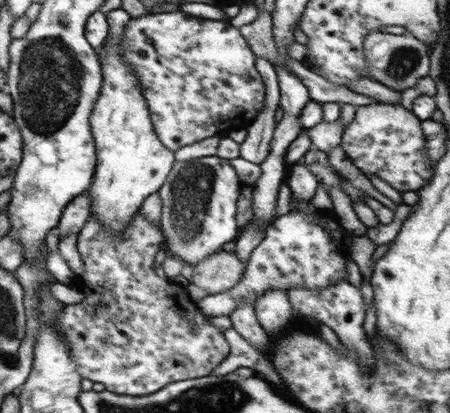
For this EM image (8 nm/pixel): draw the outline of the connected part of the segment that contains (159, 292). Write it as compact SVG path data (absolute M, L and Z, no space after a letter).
M137 213L124 231L111 231L111 229L103 227L92 215L77 233L77 237L77 251L80 259L82 259L82 274L75 276L70 286L77 287L81 290L85 298L75 305L62 305L62 310L56 314L56 320L52 320L52 323L56 325L61 331L63 338L68 342L72 361L76 364L76 371L80 377L88 379L93 383L101 383L106 387L107 391L112 391L112 393L118 395L143 396L154 394L156 391L162 390L166 385L176 381L212 375L215 367L218 367L221 361L228 356L230 346L226 338L224 338L224 334L210 323L210 316L206 316L200 310L199 303L194 302L188 296L186 288L181 288L181 285L176 280L168 277L161 279L156 275L156 269L154 267L156 254L166 241L164 240L164 234L158 221L150 222L142 214Z

